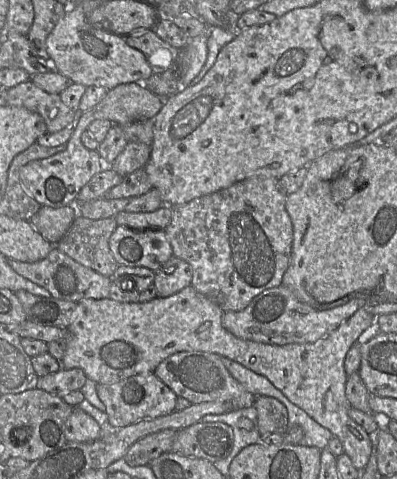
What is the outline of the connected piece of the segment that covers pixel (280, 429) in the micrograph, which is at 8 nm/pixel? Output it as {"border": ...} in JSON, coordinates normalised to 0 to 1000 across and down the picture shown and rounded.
{"border":[[[650,827],[637,848],[647,858],[655,910],[685,904],[715,908],[728,896],[723,854],[698,833],[678,827]]]}

